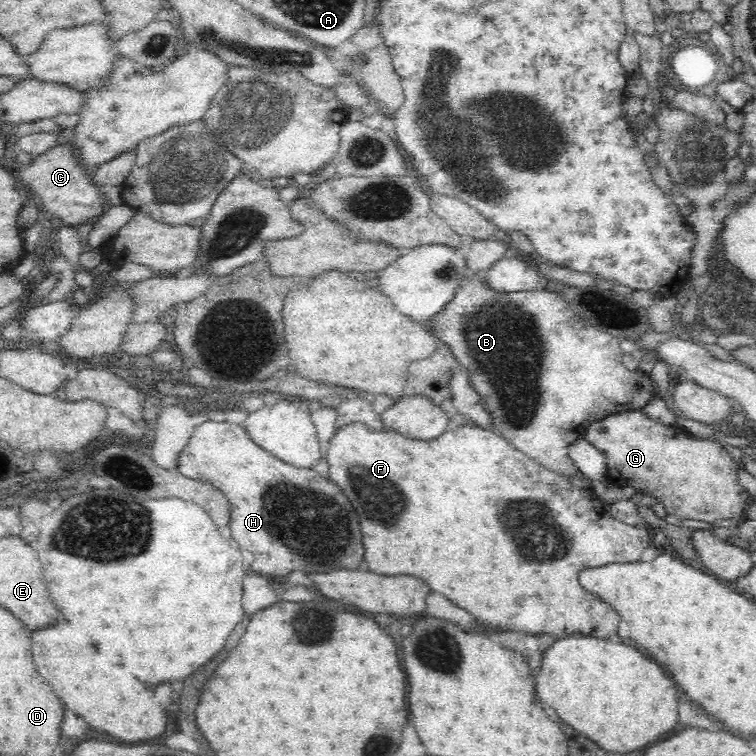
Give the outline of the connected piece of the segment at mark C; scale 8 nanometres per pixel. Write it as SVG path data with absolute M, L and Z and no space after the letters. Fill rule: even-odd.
M64 139L42 156L32 160L28 168L18 170L18 175L14 173L22 186L34 193L40 211L44 210L46 213L39 212L38 221L42 222L44 217L58 218L63 225L77 227L93 222L105 213L105 208L100 208L103 204L100 190L77 160L76 153L74 146Z

